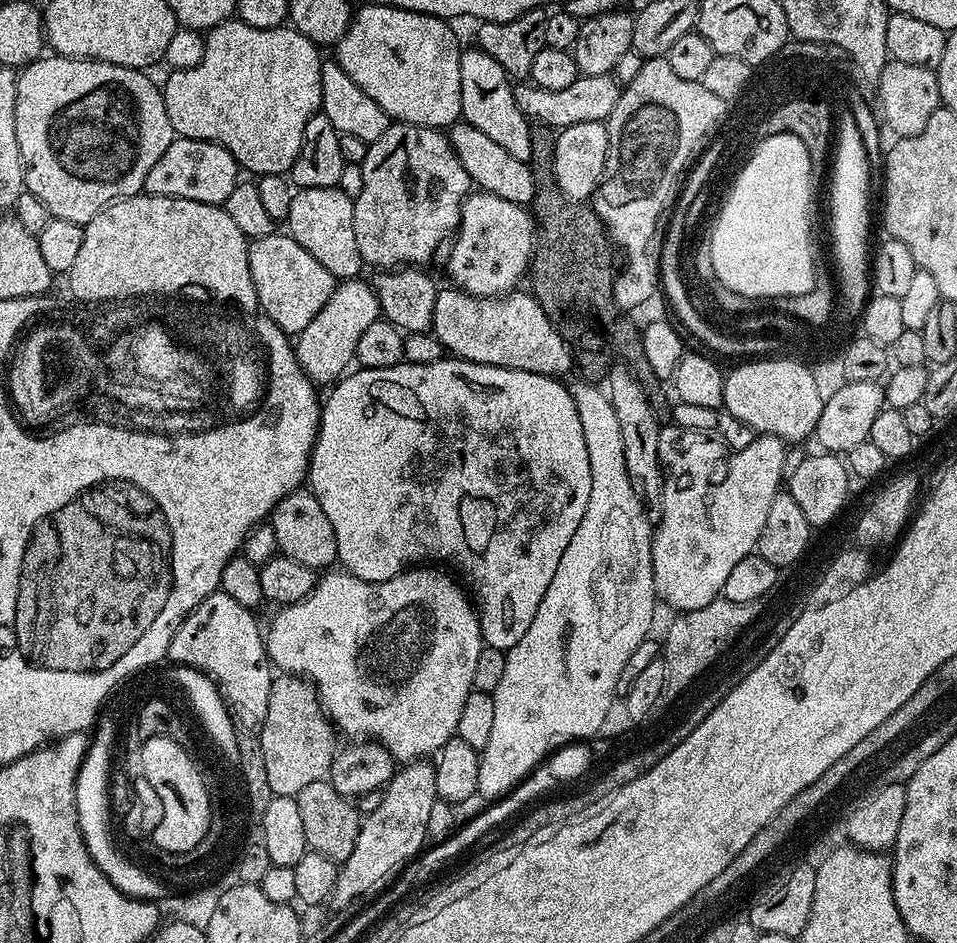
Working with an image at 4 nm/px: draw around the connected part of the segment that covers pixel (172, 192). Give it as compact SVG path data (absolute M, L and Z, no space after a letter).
M176 138L166 154L162 154L158 162L154 162L150 174L146 174L144 192L149 196L169 196L175 200L222 206L241 180L242 169L236 163L234 154L230 154L230 150L226 150L221 144L209 140Z

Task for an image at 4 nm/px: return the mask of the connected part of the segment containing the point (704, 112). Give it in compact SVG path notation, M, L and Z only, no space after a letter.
M648 58L645 59L642 70L638 70L638 74L631 80L629 84L623 85L618 102L614 106L612 113L608 115L608 157L606 158L606 166L604 167L604 176L600 179L600 184L596 187L594 195L591 197L591 207L598 214L598 218L604 224L604 228L608 231L608 235L615 247L624 255L624 269L617 271L614 276L614 298L616 305L625 316L631 318L637 325L643 326L653 324L659 320L665 319L666 313L666 297L665 291L661 283L661 256L663 254L666 221L671 217L673 209L677 204L685 184L685 180L692 170L691 164L688 162L691 155L698 152L699 143L705 143L703 136L709 133L712 123L715 123L721 108L720 100L711 90L706 90L706 86L702 86L699 80L687 80L686 78L678 78L678 74L674 74L674 70L670 67L670 62L666 58Z

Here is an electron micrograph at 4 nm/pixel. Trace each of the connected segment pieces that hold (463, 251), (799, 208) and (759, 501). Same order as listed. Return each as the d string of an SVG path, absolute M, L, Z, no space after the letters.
M473 191L464 197L460 211L460 225L451 237L452 249L448 252L448 276L453 285L471 296L503 296L515 289L520 279L525 279L532 263L536 226L531 211L523 204L506 202L489 192Z
M776 132L758 146L750 158L748 172L741 174L728 205L719 205L716 225L710 228L710 254L714 274L722 287L734 294L761 302L810 292L816 282L818 264L812 257L812 163L802 142L789 132Z
M664 426L658 438L660 466L664 470L664 493L662 494L662 514L655 521L652 533L652 573L657 597L664 600L677 613L698 610L714 602L723 593L726 578L734 571L734 566L742 558L756 552L758 534L766 522L766 513L770 511L770 502L774 494L781 491L785 479L783 456L785 441L776 436L757 435L746 446L746 450L736 452L728 476L716 476L712 460L724 456L724 445L716 437L702 430L686 430L675 426Z

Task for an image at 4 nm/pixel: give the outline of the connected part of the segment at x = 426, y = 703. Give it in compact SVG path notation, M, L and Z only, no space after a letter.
M412 566L400 573L399 576L390 578L386 582L366 582L357 576L343 570L328 570L317 579L312 592L293 604L283 605L280 612L272 620L272 625L266 628L266 647L269 661L277 669L288 674L303 676L316 685L316 693L320 695L320 705L333 725L341 733L352 738L371 738L379 743L380 747L387 750L392 759L397 762L411 762L423 760L439 752L440 747L449 738L456 735L458 717L462 714L462 706L466 703L468 695L474 691L474 668L477 665L479 652L485 647L484 635L480 632L480 618L469 593L463 587L459 588L450 577L449 573L435 572L432 566Z

